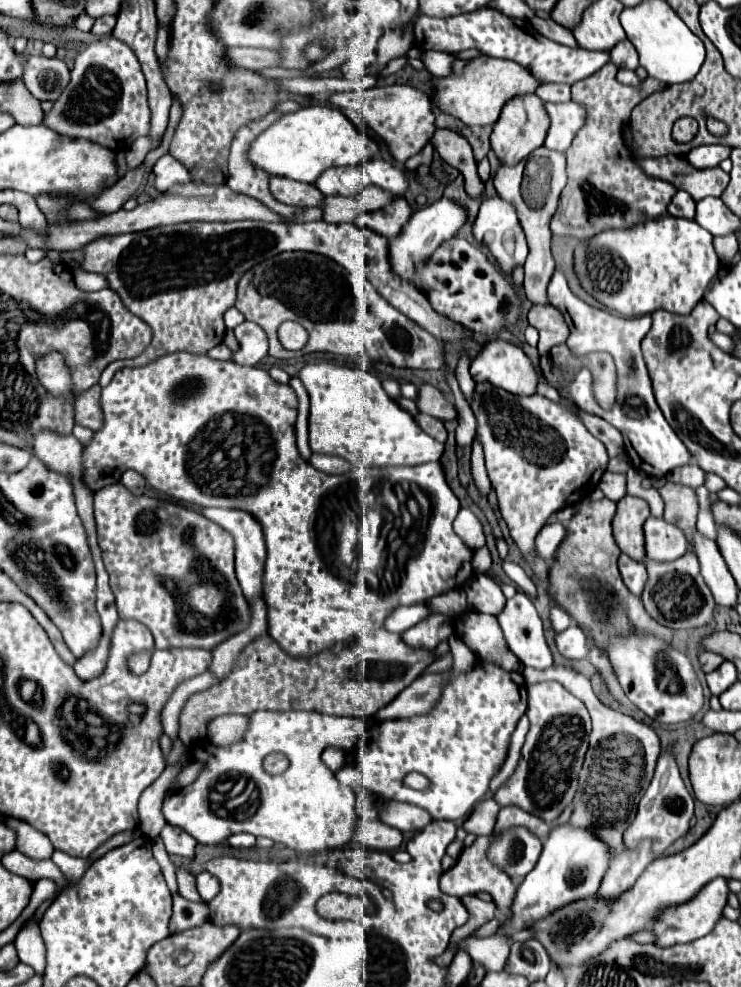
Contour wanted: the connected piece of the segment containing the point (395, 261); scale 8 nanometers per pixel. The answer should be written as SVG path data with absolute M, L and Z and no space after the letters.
M447 197L439 199L429 207L415 211L407 221L407 227L403 227L403 233L389 239L391 271L395 271L395 275L399 275L403 281L419 287L419 283L415 283L415 267L427 263L427 259L431 259L431 255L441 247L441 243L451 239L465 221L467 221L467 211L455 201L449 201Z

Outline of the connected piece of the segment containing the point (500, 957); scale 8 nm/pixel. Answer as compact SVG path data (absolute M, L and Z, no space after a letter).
M503 935L493 937L467 937L457 943L457 951L469 953L471 959L485 965L487 971L503 971L509 955L509 941Z

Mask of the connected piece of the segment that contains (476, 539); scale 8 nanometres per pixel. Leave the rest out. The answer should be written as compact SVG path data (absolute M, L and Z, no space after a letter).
M461 509L455 523L453 523L455 533L459 533L461 539L465 539L473 549L479 549L486 544L483 527L479 523L479 519L469 511L469 509Z

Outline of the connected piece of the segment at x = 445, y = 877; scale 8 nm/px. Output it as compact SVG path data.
M477 837L471 847L463 849L461 855L459 855L459 859L457 859L457 863L455 863L447 873L441 875L439 887L441 887L441 891L443 891L445 895L453 895L453 897L459 897L459 899L461 899L463 895L471 895L473 891L487 891L487 893L491 893L497 909L499 909L503 915L507 915L509 909L511 909L511 901L513 901L513 897L515 897L517 885L515 885L501 869L497 869L495 865L491 865L491 863L487 861L485 849L487 849L487 845L489 845L491 841L493 841L493 837Z

